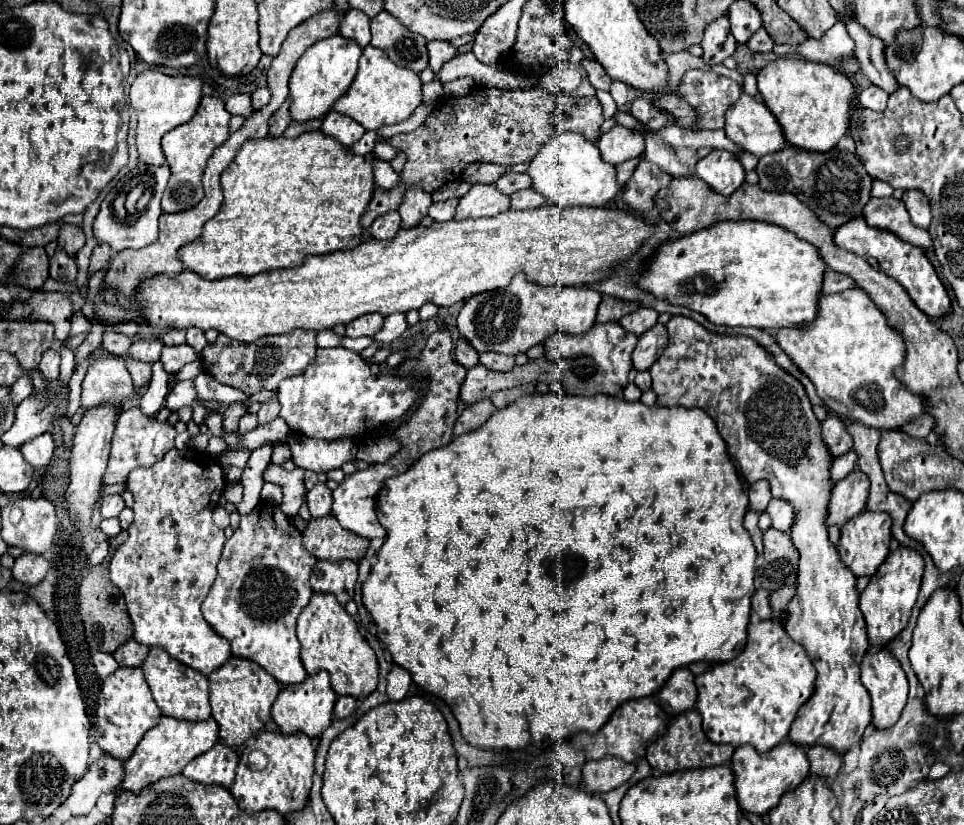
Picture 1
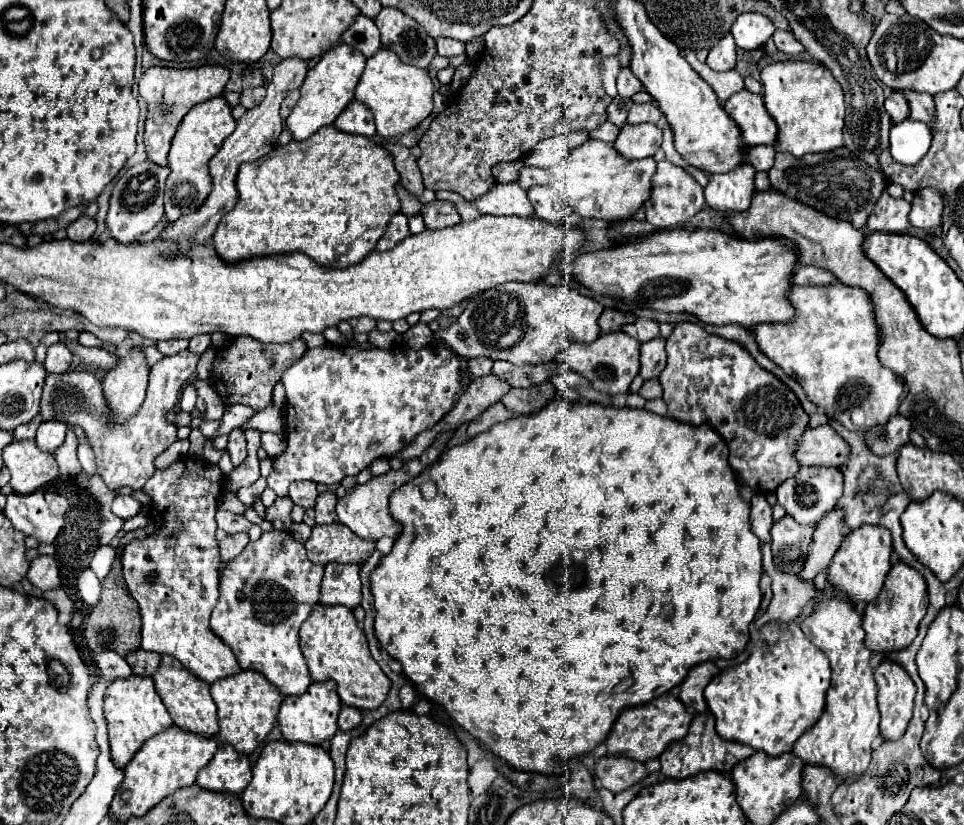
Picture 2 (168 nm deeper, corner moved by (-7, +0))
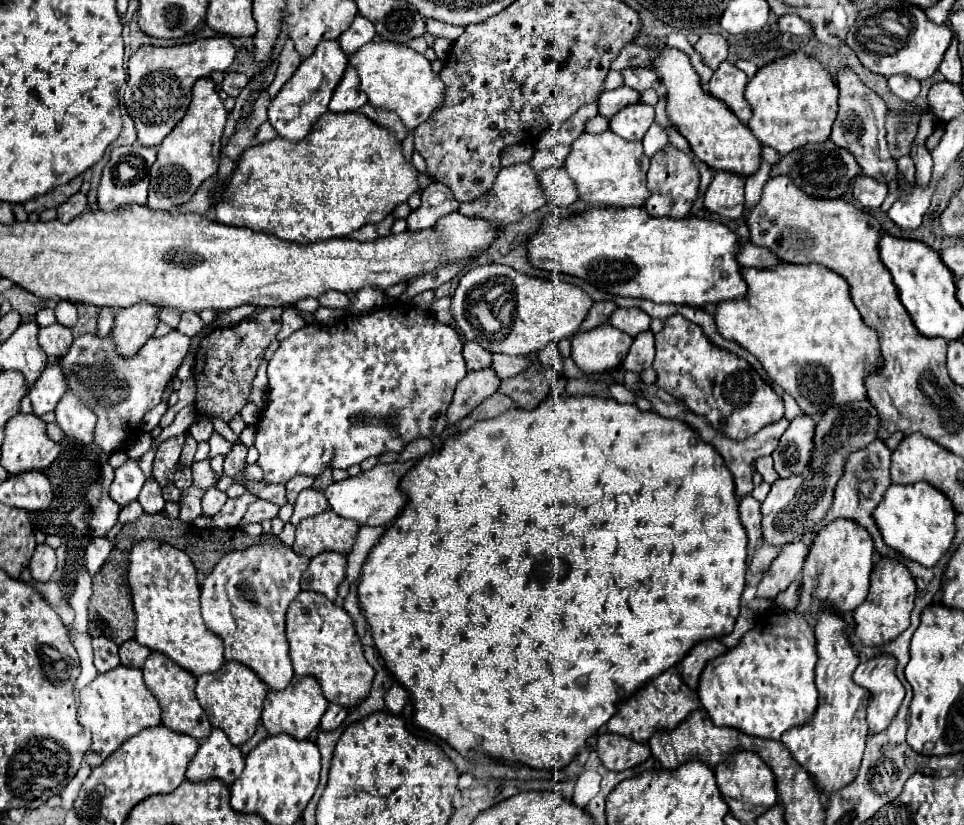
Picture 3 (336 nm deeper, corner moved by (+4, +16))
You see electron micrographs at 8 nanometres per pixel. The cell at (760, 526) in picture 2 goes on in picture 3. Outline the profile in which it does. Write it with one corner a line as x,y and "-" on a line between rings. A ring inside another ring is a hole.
744,496
740,500
740,520
748,534
748,548
752,550
762,540
762,514
760,514
760,502
754,500
754,496

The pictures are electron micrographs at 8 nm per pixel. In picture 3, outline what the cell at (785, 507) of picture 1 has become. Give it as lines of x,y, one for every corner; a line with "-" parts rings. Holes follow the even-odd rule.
806,414
796,416
788,430
782,434
774,458
774,468
780,478
798,476
810,462
814,436
814,420

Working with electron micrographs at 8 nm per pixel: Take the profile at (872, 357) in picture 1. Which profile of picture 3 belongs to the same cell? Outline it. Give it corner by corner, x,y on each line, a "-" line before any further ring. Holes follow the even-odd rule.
778,264
778,268
764,270
740,268
740,274
748,284
748,296
744,296
744,300
726,300
716,306
714,320
718,332
756,356
772,382
790,394
808,416
826,412
832,406
866,400
864,376
880,362
880,348
874,330
864,324
860,312
850,300
848,282
820,264

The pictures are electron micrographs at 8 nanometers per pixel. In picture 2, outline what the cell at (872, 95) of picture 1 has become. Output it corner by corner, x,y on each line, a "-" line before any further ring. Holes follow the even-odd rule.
891,92
885,98
885,110
889,112
891,120
895,120
895,122
901,122
901,120
905,120
909,116
909,104
899,92

